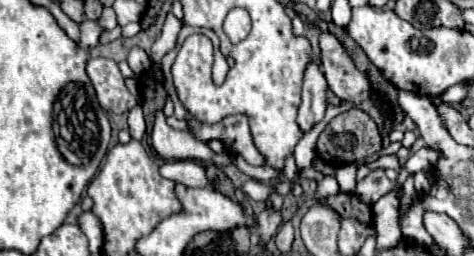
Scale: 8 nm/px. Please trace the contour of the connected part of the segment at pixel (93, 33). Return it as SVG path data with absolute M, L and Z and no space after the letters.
M84 21L80 23L80 31L82 31L82 37L78 45L84 49L92 49L100 43L100 35L104 33L104 27L98 21Z

